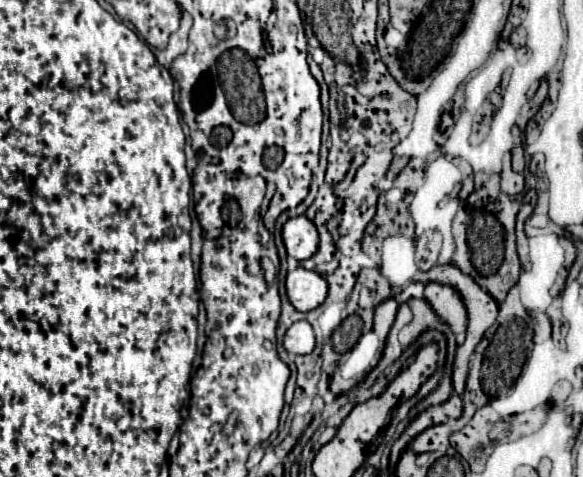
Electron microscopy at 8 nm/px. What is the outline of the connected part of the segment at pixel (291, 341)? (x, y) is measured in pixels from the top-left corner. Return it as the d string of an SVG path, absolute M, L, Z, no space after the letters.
M306 320L292 324L284 336L284 348L288 354L312 354L314 350L314 332Z

